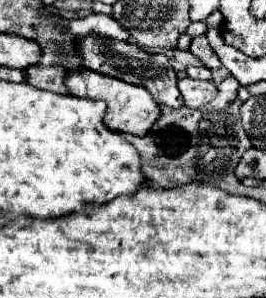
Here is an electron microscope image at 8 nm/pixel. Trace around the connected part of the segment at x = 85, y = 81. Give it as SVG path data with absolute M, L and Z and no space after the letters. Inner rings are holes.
M77 69L77 71L69 71L65 75L63 83L71 95L89 97L89 99L103 99L107 103L105 125L113 131L131 133L131 135L145 135L145 131L149 131L149 127L155 123L155 119L159 115L159 105L153 101L149 91L145 91L143 87L137 87L137 85L129 85L121 79L107 77L107 75L89 71L89 69Z

